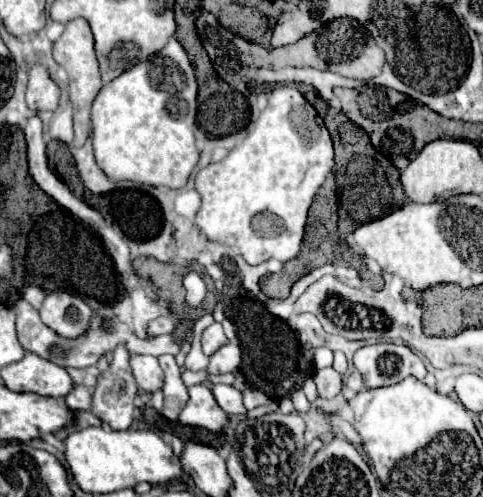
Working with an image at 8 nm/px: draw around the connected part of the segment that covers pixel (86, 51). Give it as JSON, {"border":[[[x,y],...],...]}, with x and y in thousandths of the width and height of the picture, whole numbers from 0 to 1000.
{"border":[[[159,36],[159,40],[147,40],[135,48],[135,64],[110,93],[110,117],[118,121],[122,133],[130,133],[139,141],[143,197],[155,217],[155,233],[151,233],[155,237],[155,282],[151,282],[151,290],[172,294],[188,266],[188,209],[193,209],[201,185],[209,181],[205,129],[201,129],[201,113],[197,113],[197,80],[193,80],[188,52],[176,36]]]}

